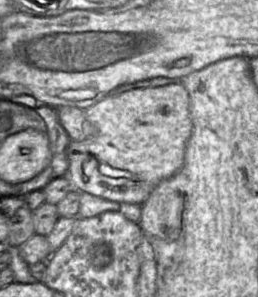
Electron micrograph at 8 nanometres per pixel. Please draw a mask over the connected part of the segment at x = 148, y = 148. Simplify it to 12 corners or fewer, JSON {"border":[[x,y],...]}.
{"border":[[181,82],[84,110],[72,189],[142,205],[184,164]]}

